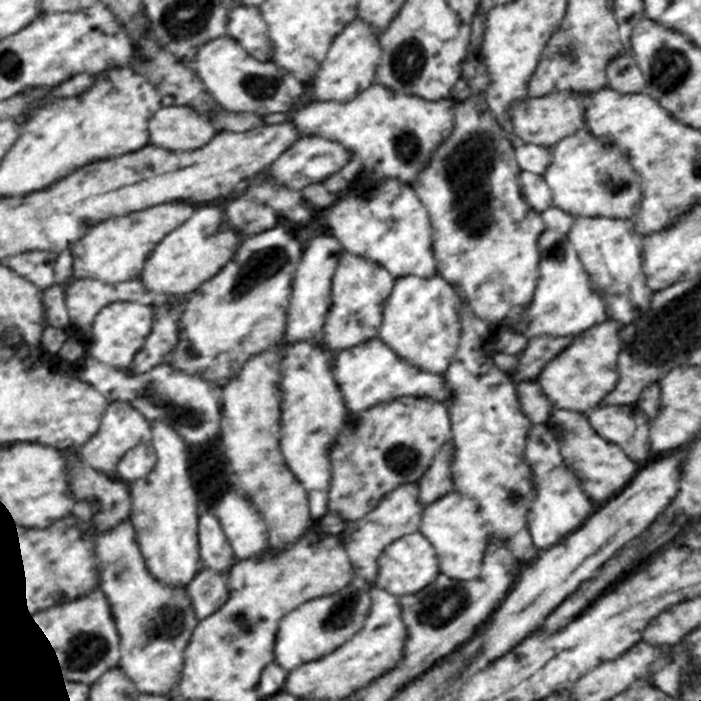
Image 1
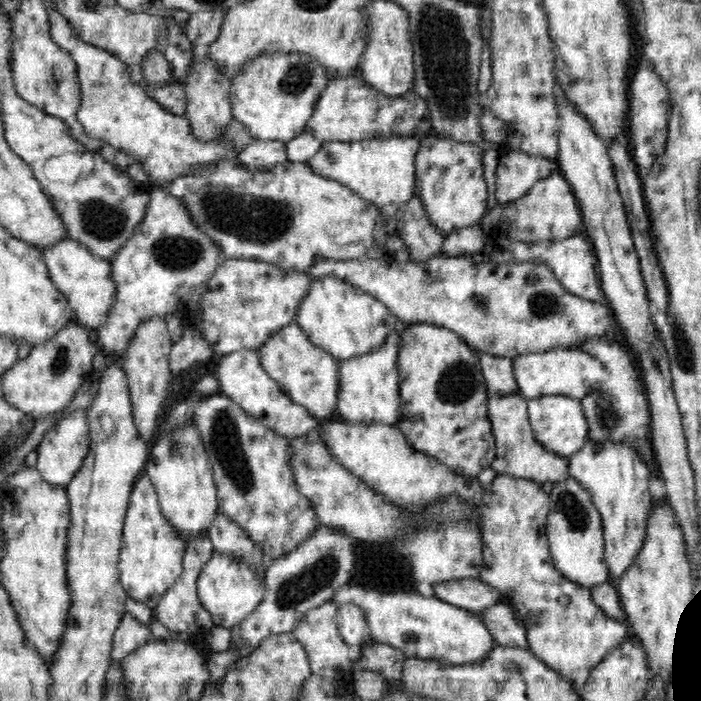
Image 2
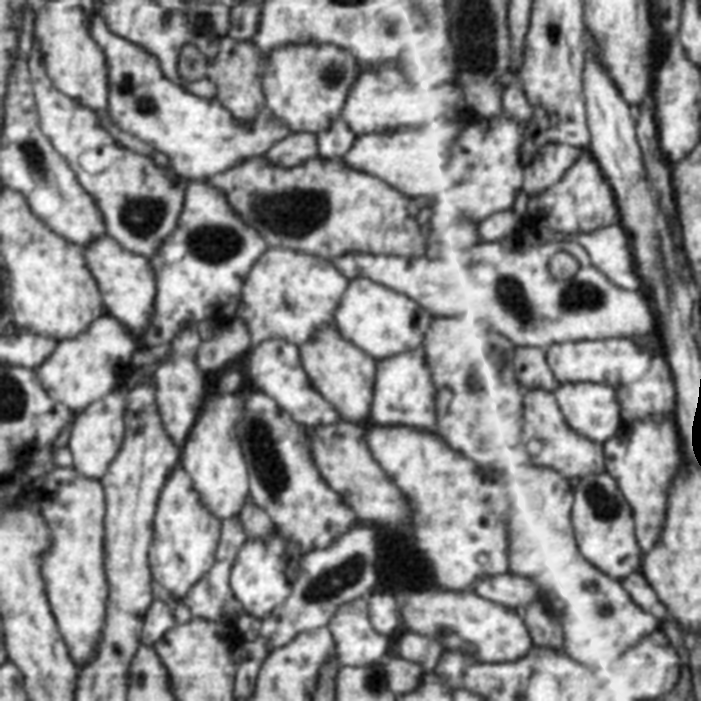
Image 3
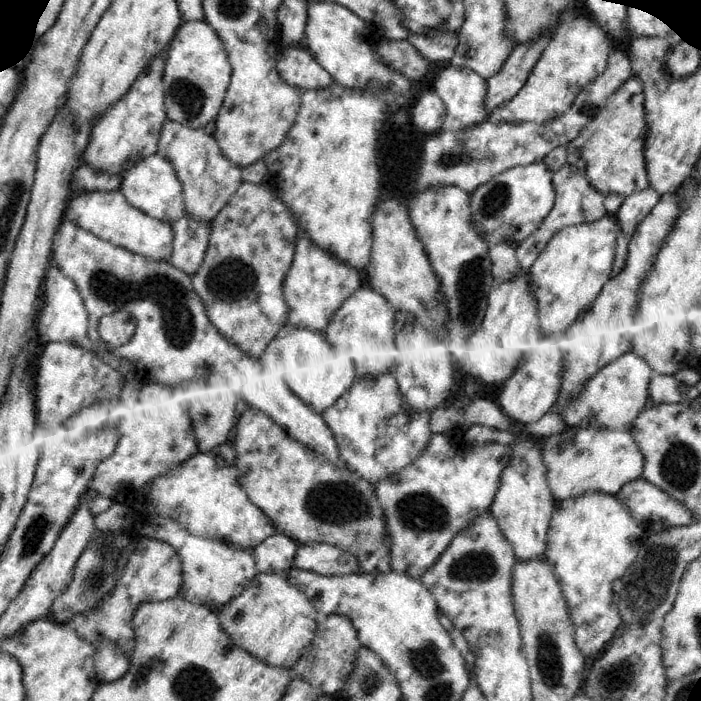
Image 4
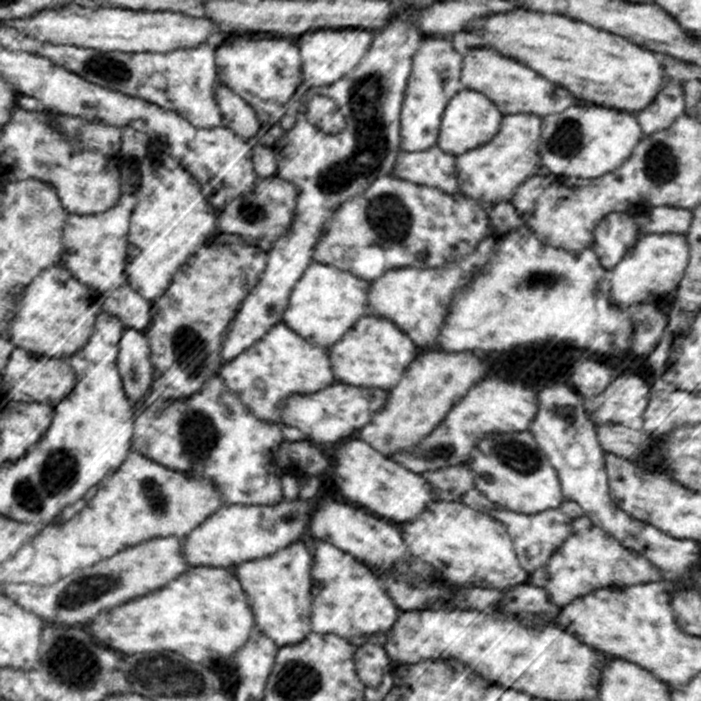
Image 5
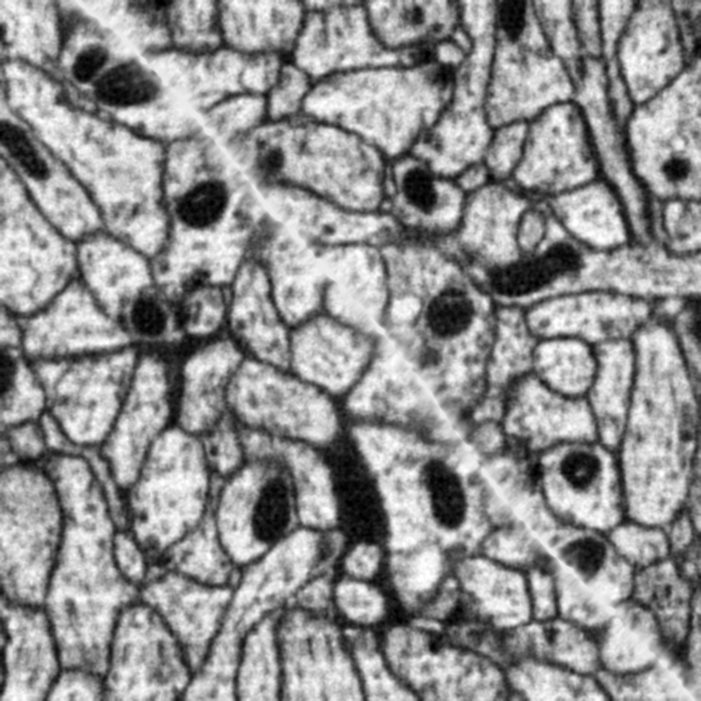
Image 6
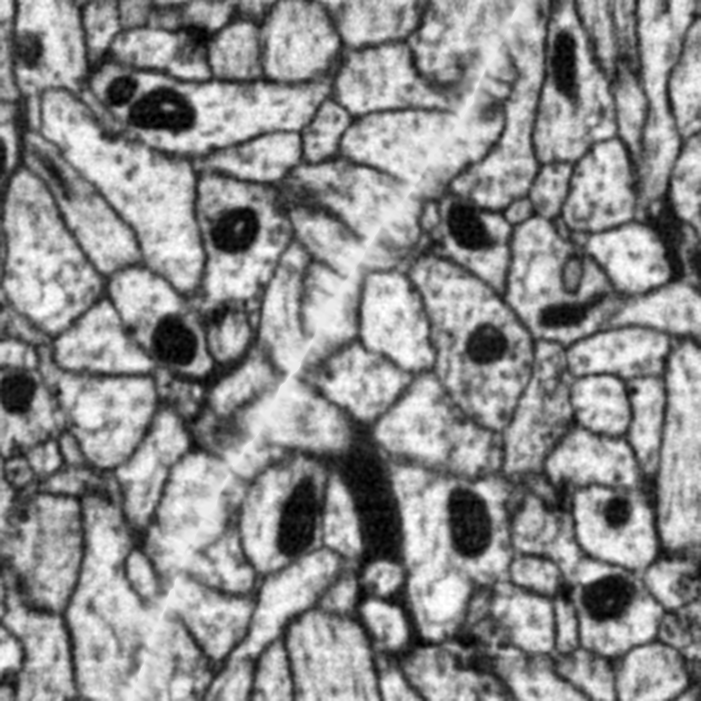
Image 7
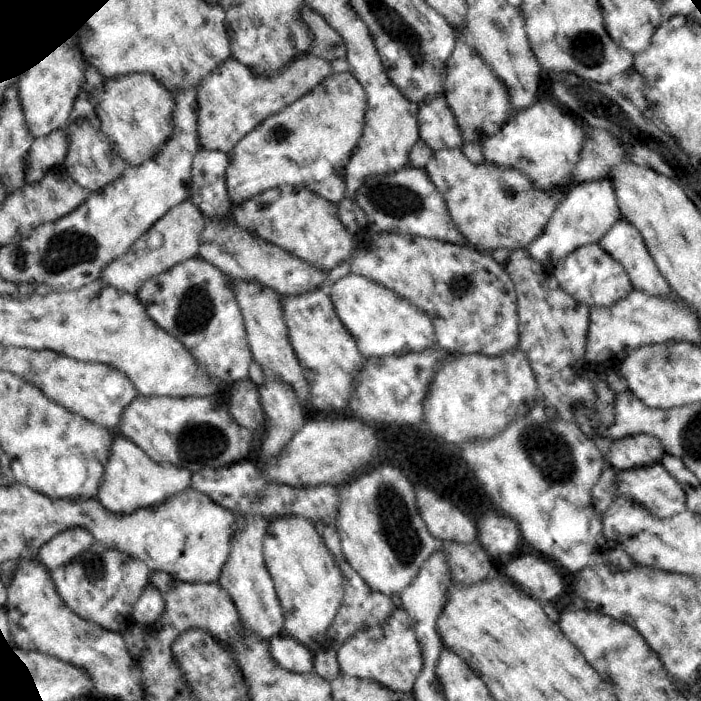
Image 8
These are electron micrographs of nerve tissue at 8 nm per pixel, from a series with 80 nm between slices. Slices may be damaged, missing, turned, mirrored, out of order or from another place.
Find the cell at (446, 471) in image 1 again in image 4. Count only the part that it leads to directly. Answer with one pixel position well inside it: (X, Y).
(191, 236)

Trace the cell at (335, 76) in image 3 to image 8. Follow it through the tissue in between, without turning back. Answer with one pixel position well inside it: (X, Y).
(136, 111)

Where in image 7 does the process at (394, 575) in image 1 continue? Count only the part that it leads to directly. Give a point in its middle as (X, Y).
(602, 405)

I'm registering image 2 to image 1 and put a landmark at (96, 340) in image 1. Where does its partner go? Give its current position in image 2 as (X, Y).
(222, 618)

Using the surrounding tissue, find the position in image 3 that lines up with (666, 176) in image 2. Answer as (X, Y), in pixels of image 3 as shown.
(696, 166)

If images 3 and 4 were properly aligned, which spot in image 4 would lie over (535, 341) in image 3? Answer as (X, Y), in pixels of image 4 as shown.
(176, 273)

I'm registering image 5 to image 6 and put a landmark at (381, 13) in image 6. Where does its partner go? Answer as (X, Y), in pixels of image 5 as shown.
(77, 196)

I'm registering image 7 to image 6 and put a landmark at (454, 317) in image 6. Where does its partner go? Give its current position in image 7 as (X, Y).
(491, 353)

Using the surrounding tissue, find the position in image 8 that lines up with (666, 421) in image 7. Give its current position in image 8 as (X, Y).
(657, 256)

